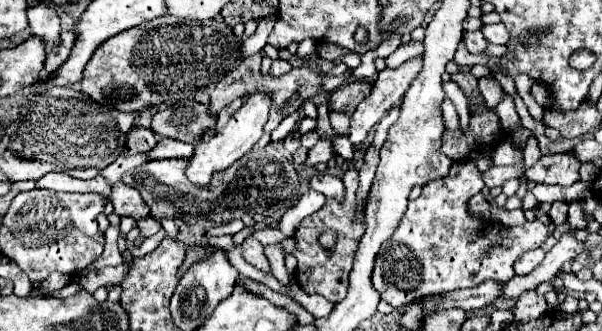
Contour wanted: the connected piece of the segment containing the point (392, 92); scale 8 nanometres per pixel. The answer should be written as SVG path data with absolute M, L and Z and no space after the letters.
M412 58L396 70L386 68L378 72L370 98L358 104L354 116L350 118L350 128L346 138L352 144L362 142L368 136L368 132L380 122L380 118L400 102L400 98L406 94L406 90L410 88L412 80L420 70L422 70L422 58Z

